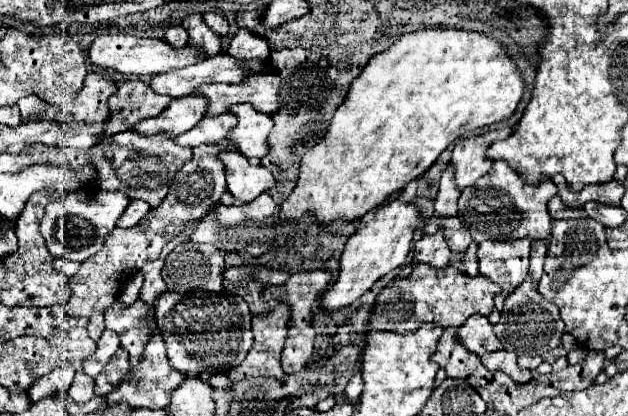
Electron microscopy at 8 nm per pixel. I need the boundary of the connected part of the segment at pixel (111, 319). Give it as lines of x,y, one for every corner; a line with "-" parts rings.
116,300
116,304
106,312
106,328
120,336
120,346
128,350
132,366
140,362
140,352
150,340
150,328
146,322
148,314
150,308
144,306
142,300
136,300
132,306
124,306

